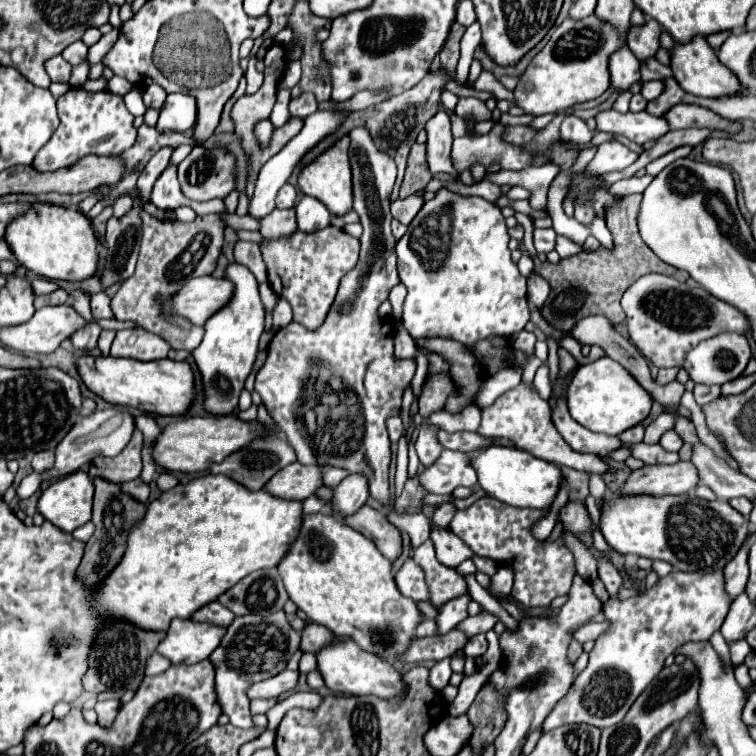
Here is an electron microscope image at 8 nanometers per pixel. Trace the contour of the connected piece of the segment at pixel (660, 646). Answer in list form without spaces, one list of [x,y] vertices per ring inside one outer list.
[[[672,570],[652,588],[628,600],[610,598],[604,604],[604,616],[610,626],[596,638],[584,672],[544,720],[544,732],[564,724],[590,724],[596,728],[618,724],[680,644],[708,640],[720,630],[730,604],[732,598],[724,590],[722,570],[706,574]]]

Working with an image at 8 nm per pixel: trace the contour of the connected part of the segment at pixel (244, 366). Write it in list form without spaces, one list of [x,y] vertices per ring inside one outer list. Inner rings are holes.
[[[230,264],[226,278],[234,282],[236,290],[232,300],[218,310],[206,324],[206,334],[200,346],[192,352],[204,386],[204,410],[214,416],[234,416],[244,380],[254,368],[258,354],[258,340],[264,330],[264,306],[258,296],[258,282],[242,264]]]

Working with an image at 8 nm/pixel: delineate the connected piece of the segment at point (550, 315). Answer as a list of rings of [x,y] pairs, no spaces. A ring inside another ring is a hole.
[[[624,196],[620,198],[612,208],[606,212],[606,226],[614,238],[614,248],[608,250],[600,246],[594,252],[580,252],[576,256],[560,260],[558,266],[546,266],[546,280],[552,286],[552,292],[548,296],[548,302],[540,310],[542,316],[548,320],[548,324],[556,330],[570,332],[576,320],[590,316],[590,314],[602,314],[612,320],[612,324],[624,322],[624,310],[620,308],[620,298],[622,294],[644,274],[658,272],[666,276],[678,276],[680,282],[688,280],[686,272],[680,272],[668,264],[664,264],[642,240],[640,234],[636,232],[636,212],[640,206],[642,196]],[[558,284],[560,284],[560,302],[558,302]]]

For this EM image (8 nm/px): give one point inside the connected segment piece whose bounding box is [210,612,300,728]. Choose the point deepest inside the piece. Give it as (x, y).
(254, 645)

